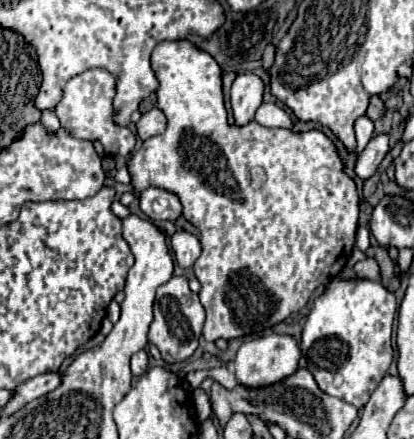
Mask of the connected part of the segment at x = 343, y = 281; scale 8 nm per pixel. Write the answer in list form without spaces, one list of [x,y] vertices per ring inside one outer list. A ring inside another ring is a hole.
[[[333,278],[323,292],[315,298],[313,308],[307,316],[307,322],[301,332],[301,352],[307,360],[307,370],[313,374],[319,388],[335,396],[355,408],[363,408],[367,400],[371,398],[373,390],[381,382],[383,374],[387,374],[391,362],[393,362],[393,346],[391,346],[391,328],[393,318],[397,312],[397,300],[395,294],[389,292],[379,282],[373,282],[369,278]]]

